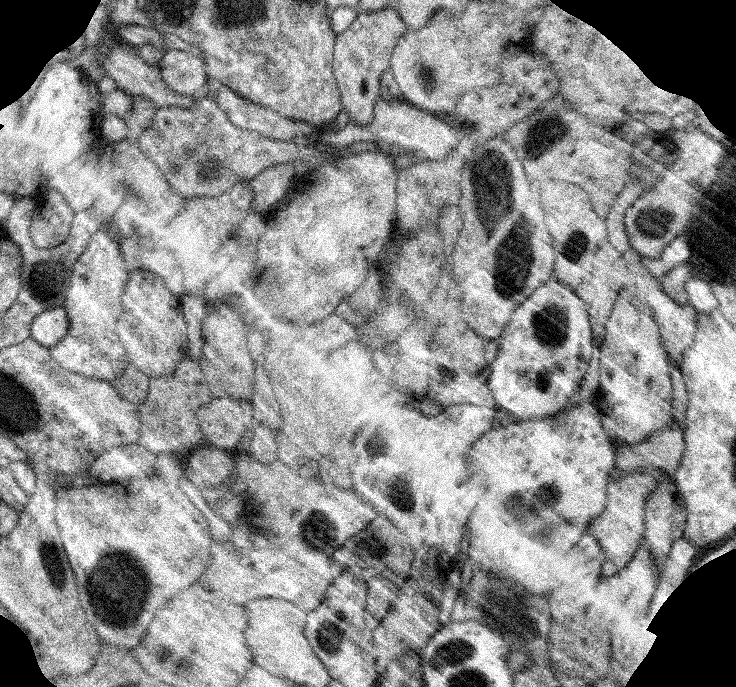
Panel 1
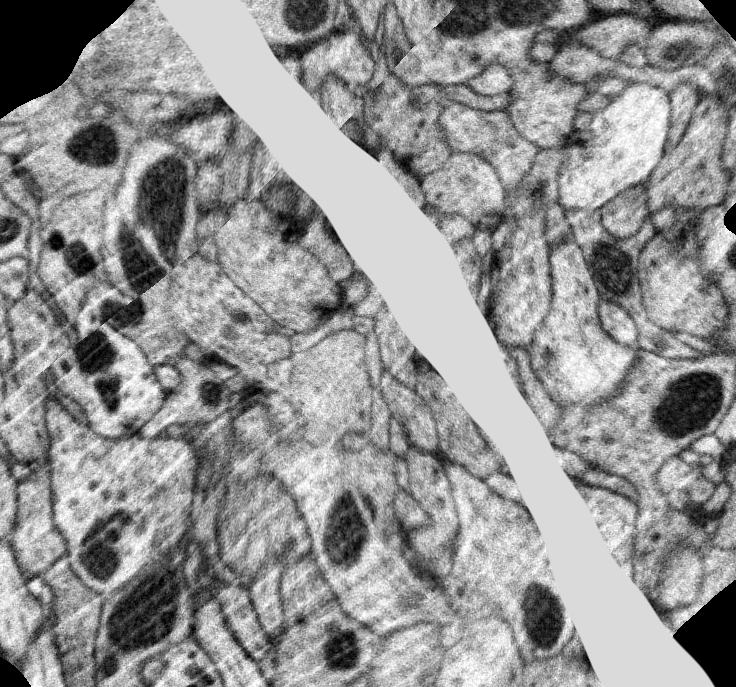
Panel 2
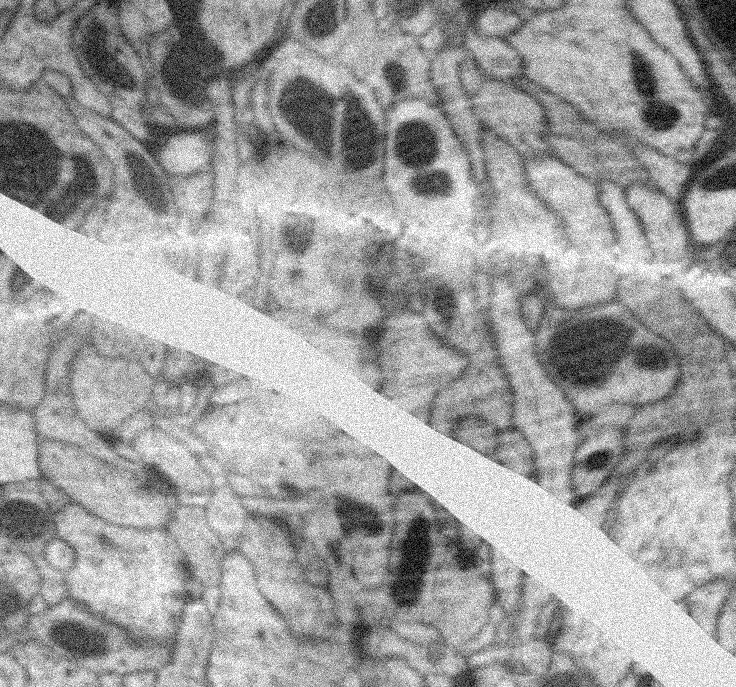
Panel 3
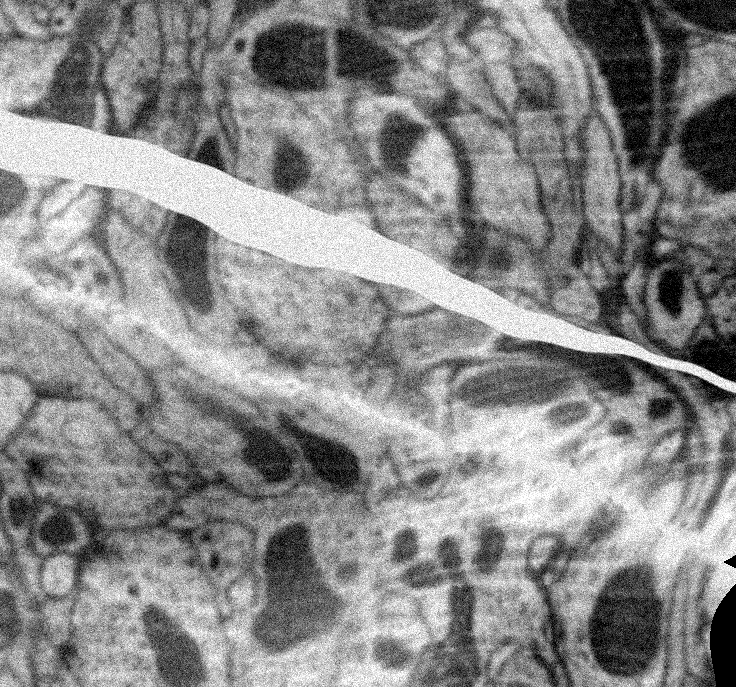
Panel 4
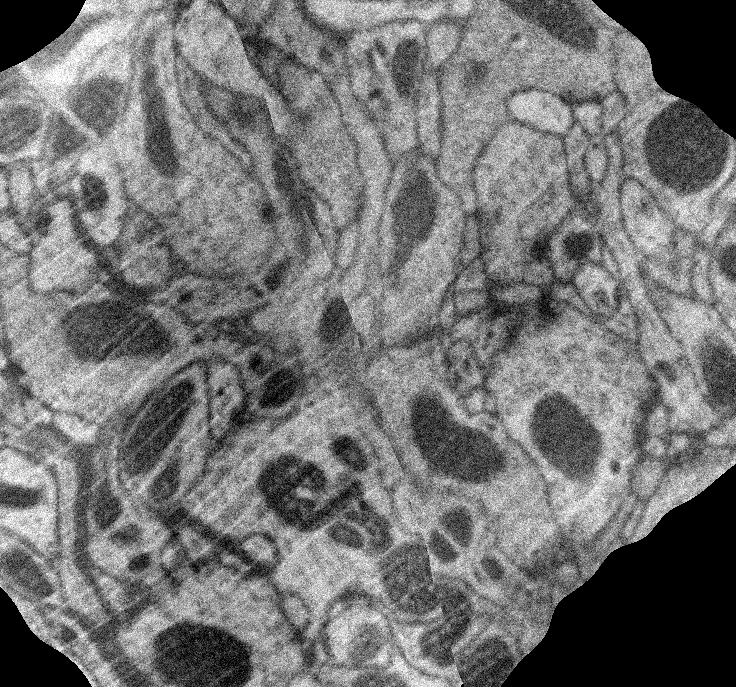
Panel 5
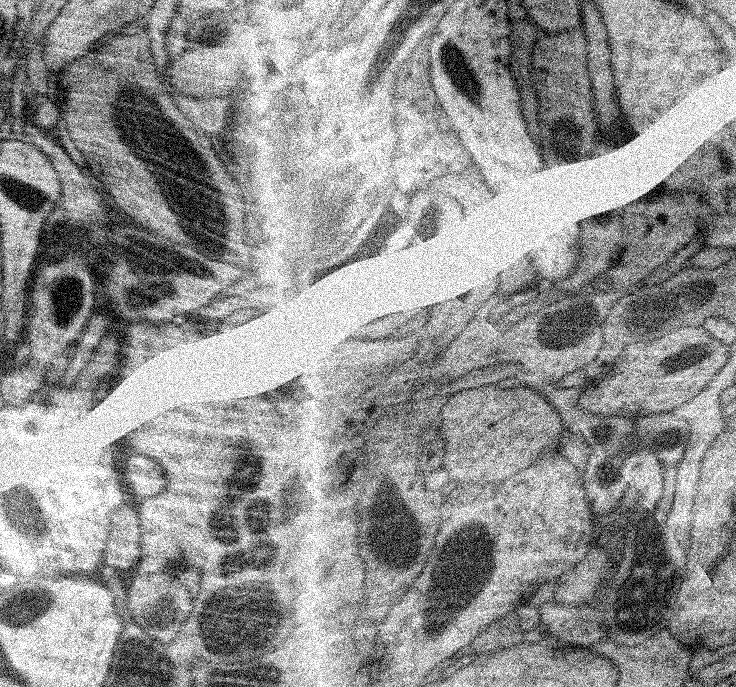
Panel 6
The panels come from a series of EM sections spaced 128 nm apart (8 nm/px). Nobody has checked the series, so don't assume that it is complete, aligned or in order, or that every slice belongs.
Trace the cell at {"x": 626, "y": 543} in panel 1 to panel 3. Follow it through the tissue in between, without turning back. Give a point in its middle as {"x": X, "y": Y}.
{"x": 589, "y": 229}

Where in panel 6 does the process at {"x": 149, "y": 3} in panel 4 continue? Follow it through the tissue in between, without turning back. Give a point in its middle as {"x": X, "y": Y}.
{"x": 549, "y": 0}

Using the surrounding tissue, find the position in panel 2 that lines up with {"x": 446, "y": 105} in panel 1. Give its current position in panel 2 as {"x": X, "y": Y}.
{"x": 293, "y": 43}

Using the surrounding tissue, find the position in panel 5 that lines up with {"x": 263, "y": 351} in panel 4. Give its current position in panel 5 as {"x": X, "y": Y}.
{"x": 293, "y": 216}

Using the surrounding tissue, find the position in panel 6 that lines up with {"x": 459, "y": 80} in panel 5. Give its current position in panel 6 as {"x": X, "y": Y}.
{"x": 684, "y": 291}

